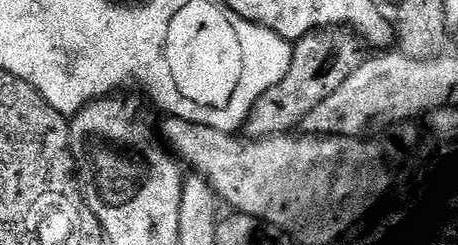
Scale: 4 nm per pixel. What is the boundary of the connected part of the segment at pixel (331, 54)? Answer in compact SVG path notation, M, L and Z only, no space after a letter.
M344 26L315 28L298 37L289 53L289 69L274 84L270 84L267 88L262 88L252 101L251 107L247 112L248 126L250 124L255 130L254 133L258 135L272 135L274 132L292 129L289 127L296 120L298 123L309 112L311 106L329 91L331 82L344 76L357 63L362 55L361 48L363 49L363 44L357 33L353 29Z

